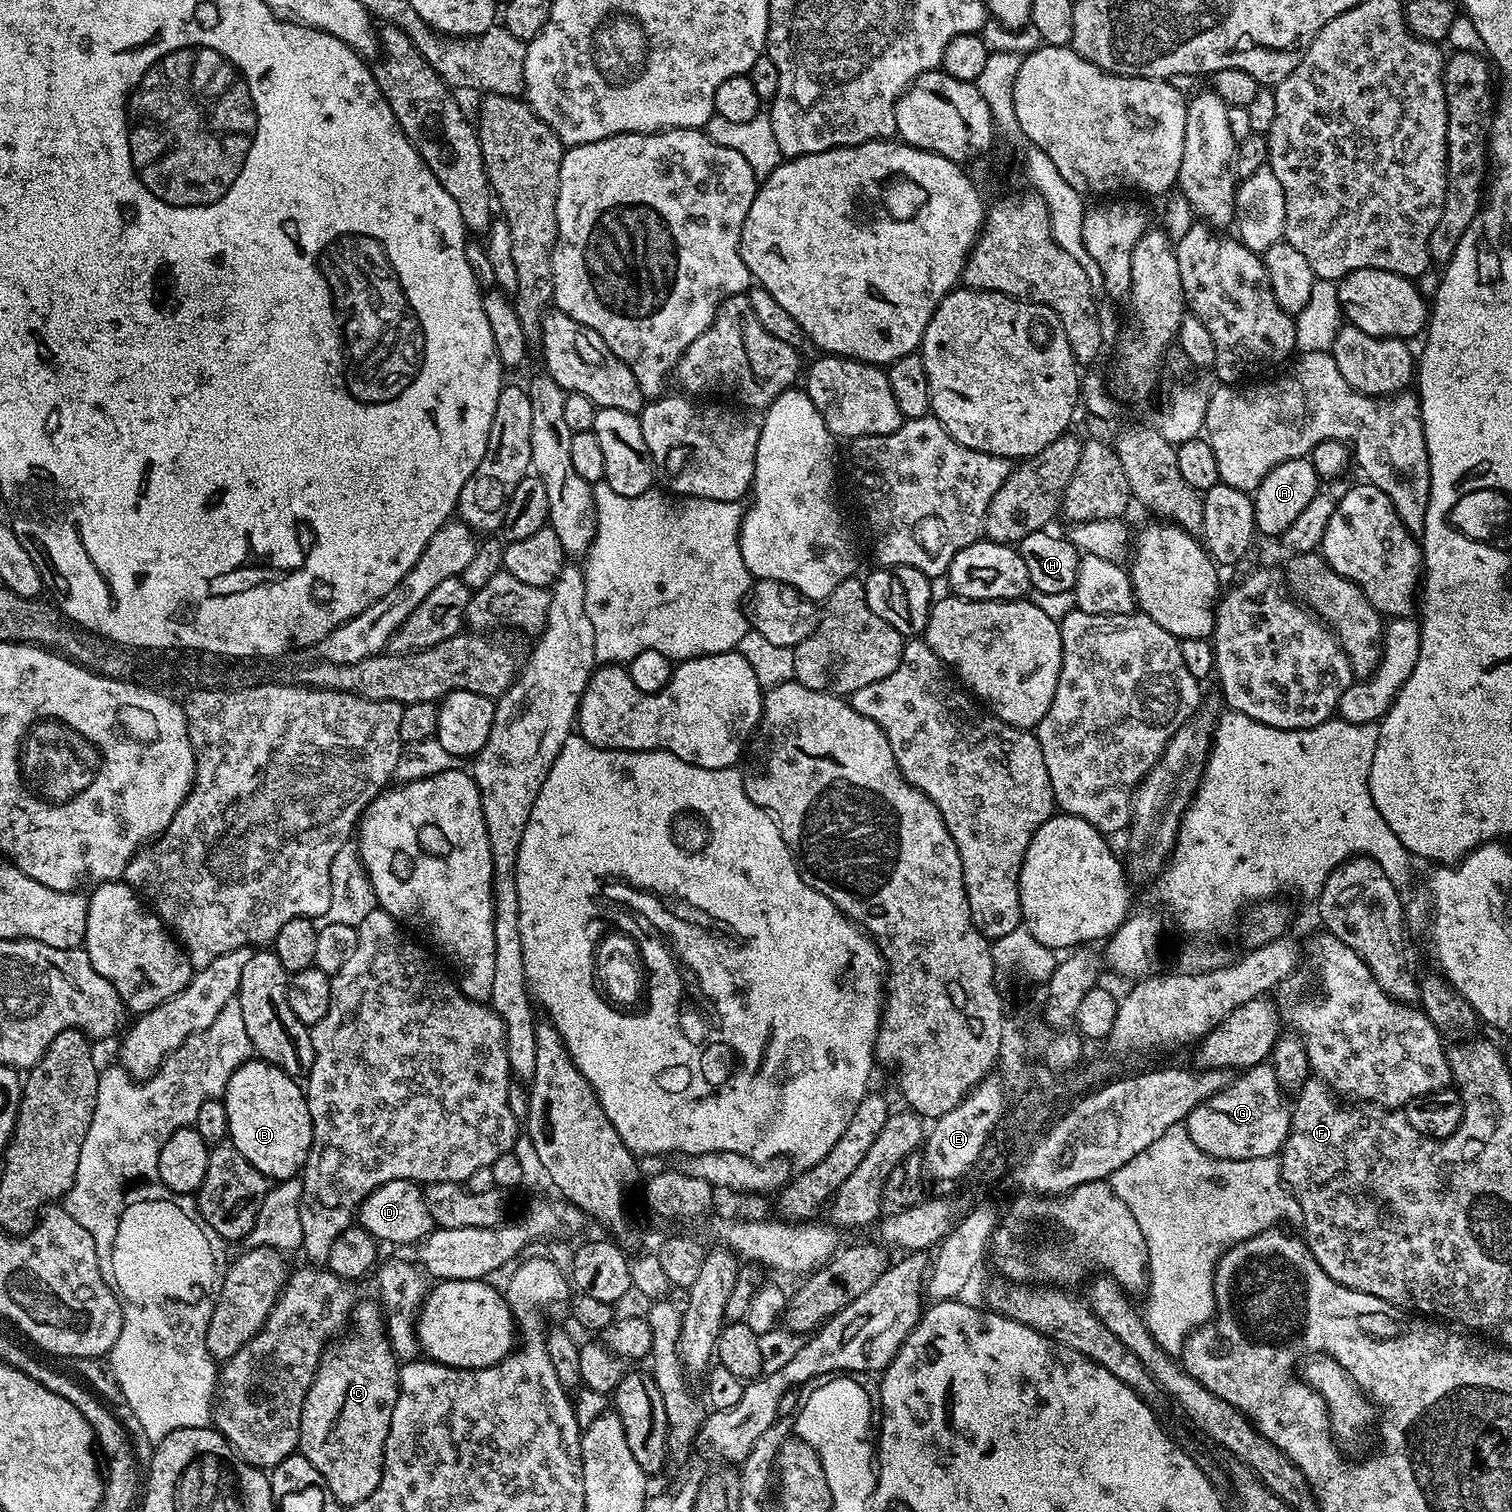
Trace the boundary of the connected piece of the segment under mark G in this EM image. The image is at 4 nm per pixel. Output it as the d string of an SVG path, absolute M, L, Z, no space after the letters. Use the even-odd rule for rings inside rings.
M1268 1062L1243 1069L1230 1086L1194 1106L1186 1121L1195 1148L1219 1160L1276 1156L1284 1147L1291 1125L1292 1104Z

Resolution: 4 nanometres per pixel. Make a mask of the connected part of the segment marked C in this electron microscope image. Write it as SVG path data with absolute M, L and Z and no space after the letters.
M357 1303L346 1334L325 1347L300 1419L299 1451L322 1474L341 1506L362 1502L378 1490L386 1434L399 1393L400 1369L388 1340L386 1317L379 1303Z

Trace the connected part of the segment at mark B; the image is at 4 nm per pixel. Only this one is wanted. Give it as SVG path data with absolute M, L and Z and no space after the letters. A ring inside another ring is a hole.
M249 1058L245 1064L239 1064L234 1070L222 1097L228 1115L228 1140L262 1175L276 1182L288 1180L303 1169L312 1145L308 1098L305 1089L296 1084L299 1083L293 1077L287 1076L267 1060Z

